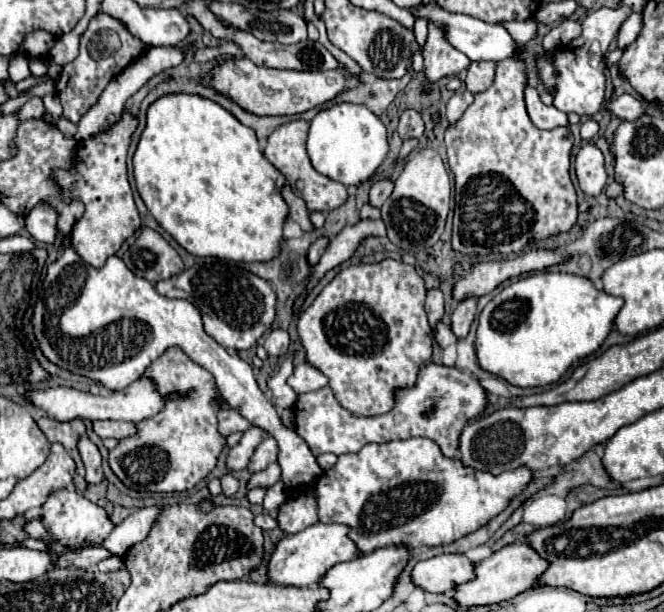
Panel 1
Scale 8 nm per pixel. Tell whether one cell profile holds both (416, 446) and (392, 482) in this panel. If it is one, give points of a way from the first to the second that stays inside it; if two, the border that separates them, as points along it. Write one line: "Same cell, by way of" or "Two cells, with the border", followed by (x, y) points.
Same cell, by way of (397, 480)

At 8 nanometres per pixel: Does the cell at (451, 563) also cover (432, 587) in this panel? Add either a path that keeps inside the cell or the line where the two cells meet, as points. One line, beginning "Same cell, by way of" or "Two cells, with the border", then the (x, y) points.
Same cell, by way of (438, 575)

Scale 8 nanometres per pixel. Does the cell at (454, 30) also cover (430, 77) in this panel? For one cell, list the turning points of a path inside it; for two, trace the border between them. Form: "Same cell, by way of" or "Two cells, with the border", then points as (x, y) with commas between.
Two cells, with the border (429, 25), (433, 24), (442, 27), (446, 40), (455, 49), (467, 55), (472, 62)

